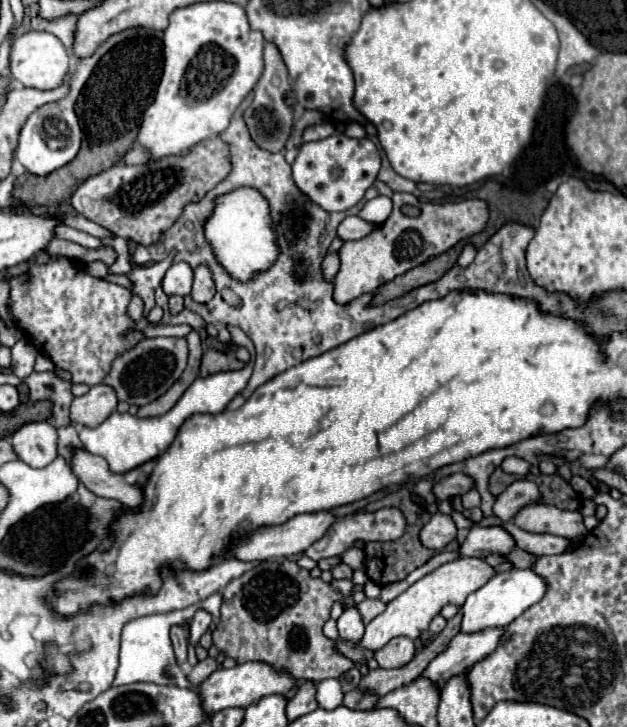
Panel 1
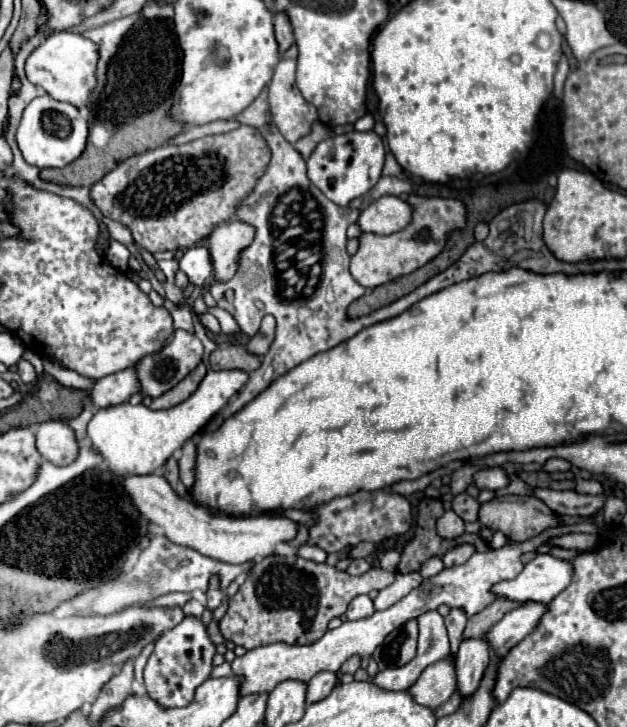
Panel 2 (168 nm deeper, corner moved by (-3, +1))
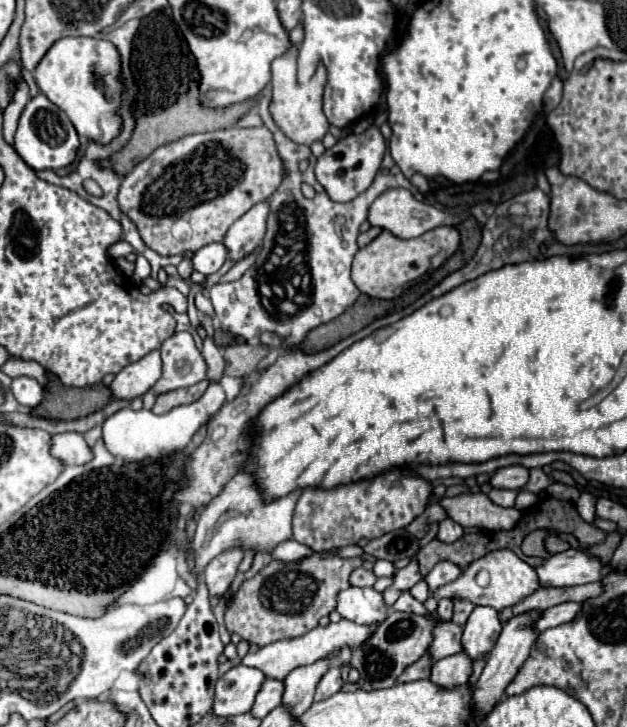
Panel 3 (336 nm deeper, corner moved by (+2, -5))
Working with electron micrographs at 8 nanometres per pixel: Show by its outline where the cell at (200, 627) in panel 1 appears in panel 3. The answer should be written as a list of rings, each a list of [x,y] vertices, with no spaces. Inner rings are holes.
[[[230,550],[230,552],[222,552],[206,566],[204,580],[206,580],[210,596],[222,598],[226,594],[226,590],[230,588],[234,576],[236,576],[236,568],[238,568],[240,560],[242,560],[242,552]]]

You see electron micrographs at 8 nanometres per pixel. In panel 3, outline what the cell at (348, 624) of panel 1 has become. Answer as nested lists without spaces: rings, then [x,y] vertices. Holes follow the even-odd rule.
[[[348,588],[338,594],[338,608],[342,618],[370,624],[384,620],[388,616],[388,608],[382,602],[382,594],[374,592],[372,588]]]

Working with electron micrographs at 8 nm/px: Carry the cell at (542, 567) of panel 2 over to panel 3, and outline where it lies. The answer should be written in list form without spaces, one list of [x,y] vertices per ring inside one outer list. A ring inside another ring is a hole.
[[[570,548],[536,566],[536,576],[542,588],[566,588],[596,582],[610,568],[610,564]]]

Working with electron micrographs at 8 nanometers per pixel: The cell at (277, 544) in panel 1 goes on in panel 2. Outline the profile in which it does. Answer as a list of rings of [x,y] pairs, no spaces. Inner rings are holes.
[[[149,474],[149,476],[127,476],[121,478],[123,488],[131,494],[133,504],[137,510],[143,514],[145,520],[151,524],[163,528],[165,536],[181,546],[189,546],[199,550],[205,556],[217,558],[221,562],[231,562],[231,564],[243,564],[251,562],[255,558],[265,558],[275,554],[275,546],[279,542],[287,542],[295,536],[297,524],[287,518],[277,518],[277,516],[255,516],[255,518],[245,518],[245,516],[221,516],[209,512],[203,504],[193,502],[189,496],[177,494],[169,482],[159,476],[159,474]]]

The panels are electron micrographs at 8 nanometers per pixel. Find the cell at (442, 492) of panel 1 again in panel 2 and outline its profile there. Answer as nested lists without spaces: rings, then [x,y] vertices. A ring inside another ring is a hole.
[[[483,468],[475,474],[475,484],[479,490],[499,490],[509,484],[509,478],[505,474],[505,468]]]

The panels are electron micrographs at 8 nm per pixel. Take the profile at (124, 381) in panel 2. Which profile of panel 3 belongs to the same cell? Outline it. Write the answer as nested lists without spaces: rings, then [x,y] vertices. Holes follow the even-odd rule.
[[[150,352],[138,362],[128,364],[122,372],[118,372],[110,384],[110,392],[114,400],[132,400],[148,392],[156,380],[160,378],[160,352]]]

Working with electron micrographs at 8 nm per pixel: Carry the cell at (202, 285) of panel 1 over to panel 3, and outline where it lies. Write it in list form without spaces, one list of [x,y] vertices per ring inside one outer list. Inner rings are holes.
[[[260,202],[228,228],[222,240],[224,248],[228,250],[228,260],[240,262],[260,246],[266,232],[266,218],[268,206],[266,202]]]

